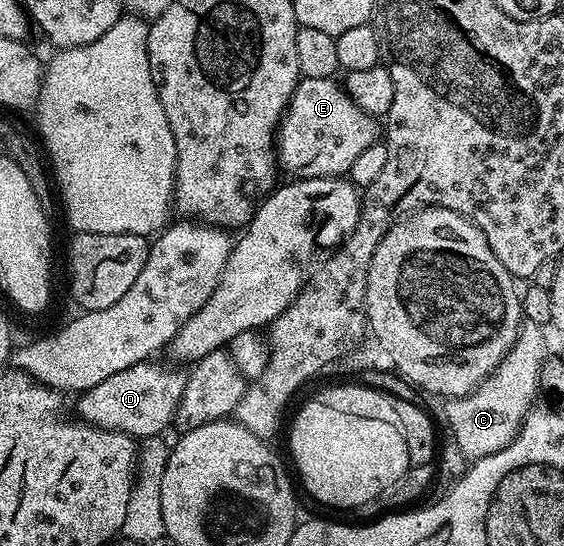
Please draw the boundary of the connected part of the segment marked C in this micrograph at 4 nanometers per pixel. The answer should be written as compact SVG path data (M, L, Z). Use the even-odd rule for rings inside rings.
M524 323L487 379L468 396L456 396L446 401L451 436L467 462L497 454L514 442L516 434L523 427L523 420L533 404L531 395L540 385L539 369L548 355L543 345L543 335L544 329Z

